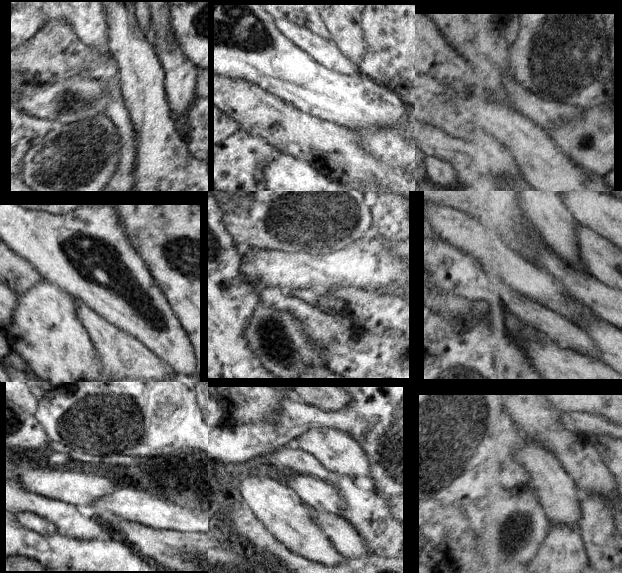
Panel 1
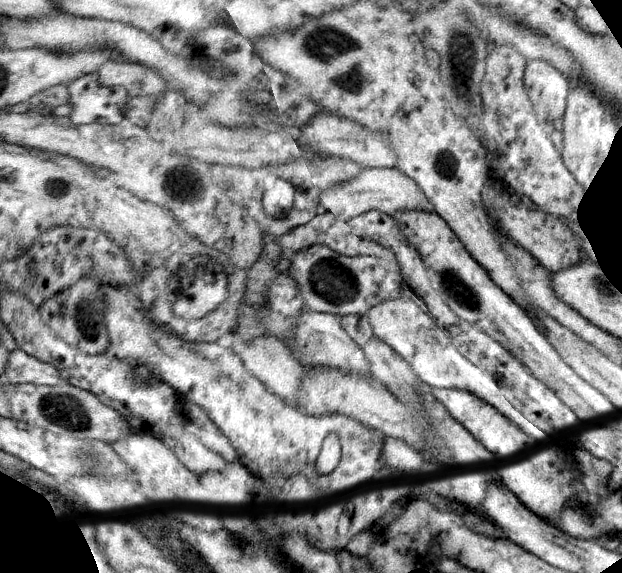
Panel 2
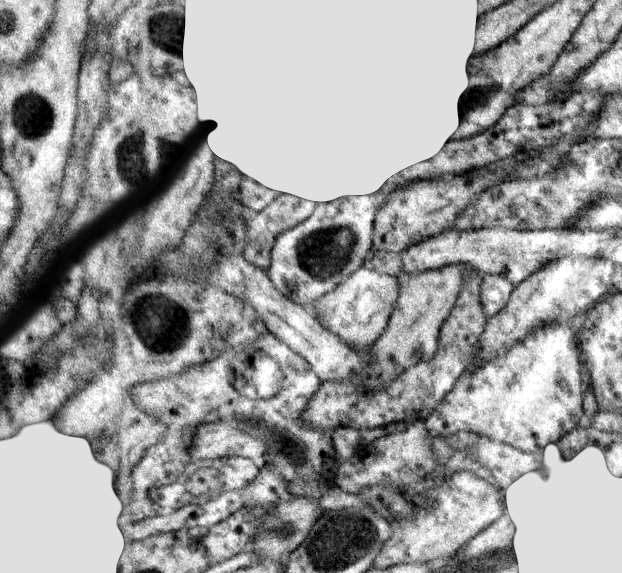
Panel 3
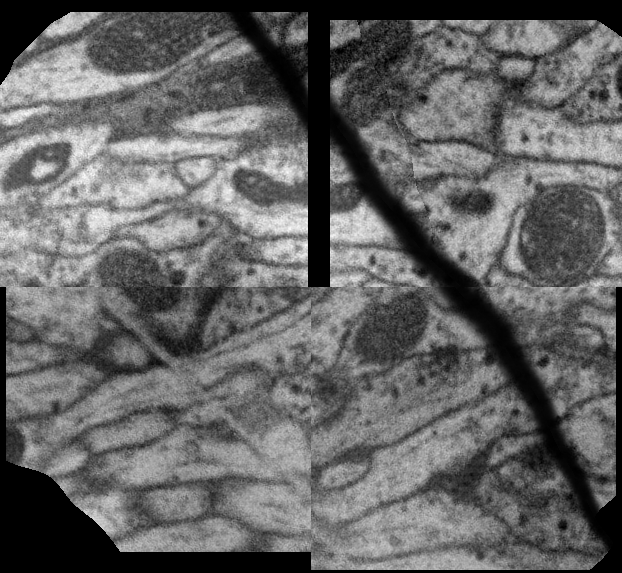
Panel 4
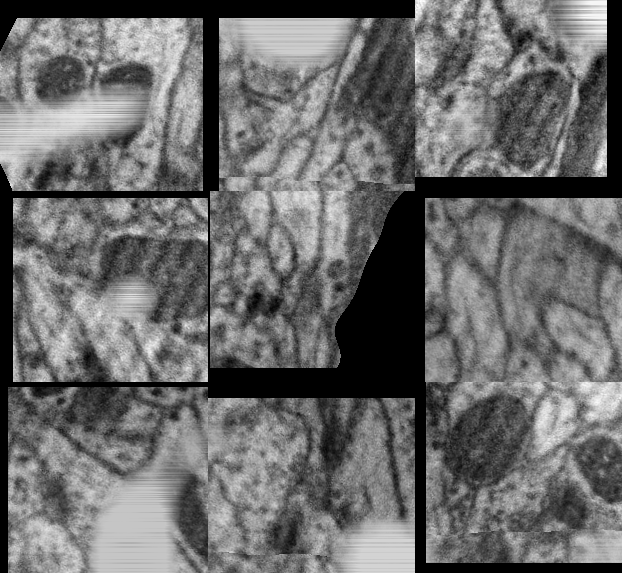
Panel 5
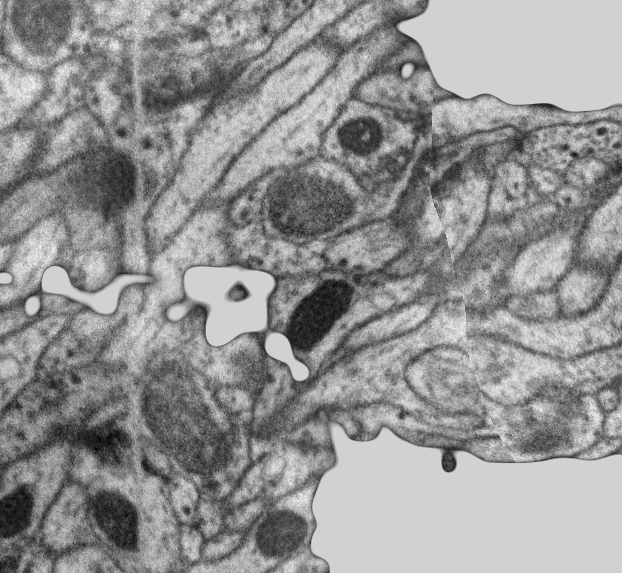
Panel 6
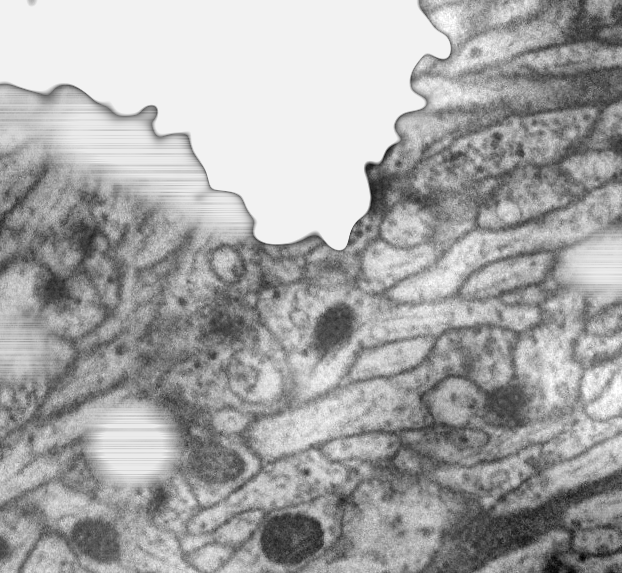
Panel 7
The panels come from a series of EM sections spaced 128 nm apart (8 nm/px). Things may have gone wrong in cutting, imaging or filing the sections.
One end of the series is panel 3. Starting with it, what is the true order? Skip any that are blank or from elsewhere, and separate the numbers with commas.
3, 2, 7, 6, 5, 1, 4

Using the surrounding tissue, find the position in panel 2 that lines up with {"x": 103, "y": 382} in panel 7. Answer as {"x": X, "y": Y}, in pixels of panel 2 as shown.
{"x": 104, "y": 153}

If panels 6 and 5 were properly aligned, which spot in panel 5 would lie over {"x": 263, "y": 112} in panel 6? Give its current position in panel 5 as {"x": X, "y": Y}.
{"x": 377, "y": 480}

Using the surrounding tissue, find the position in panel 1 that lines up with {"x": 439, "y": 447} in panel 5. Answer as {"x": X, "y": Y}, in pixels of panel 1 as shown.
{"x": 358, "y": 189}

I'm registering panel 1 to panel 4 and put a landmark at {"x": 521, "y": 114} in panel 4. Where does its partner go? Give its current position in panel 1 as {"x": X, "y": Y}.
{"x": 5, "y": 292}

